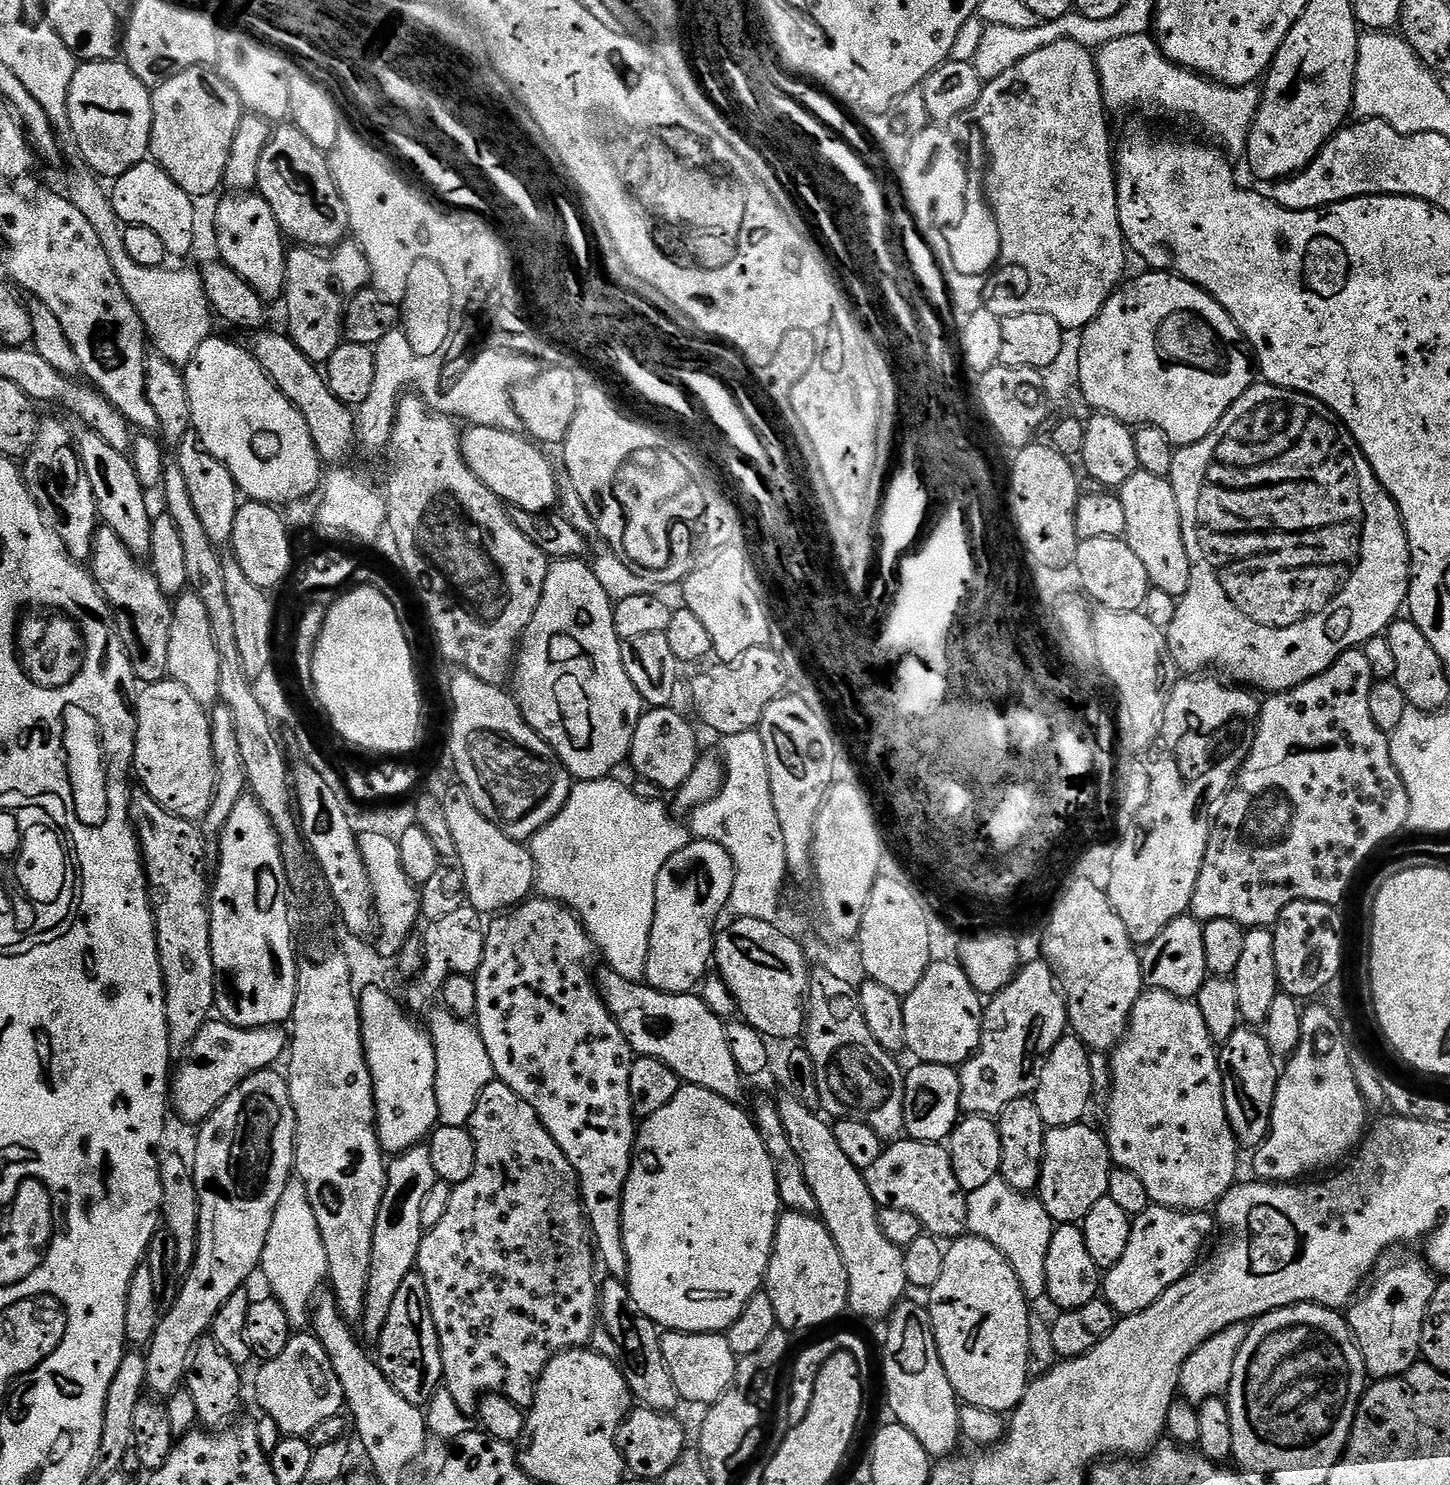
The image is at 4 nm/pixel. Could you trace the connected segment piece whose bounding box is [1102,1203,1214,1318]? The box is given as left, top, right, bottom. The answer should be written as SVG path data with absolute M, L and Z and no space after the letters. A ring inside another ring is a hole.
M1149 1203L1146 1210L1135 1213L1130 1230L1130 1242L1114 1267L1102 1276L1102 1298L1117 1317L1136 1316L1154 1306L1170 1286L1184 1279L1197 1267L1196 1259L1214 1228L1207 1211L1186 1212L1183 1208L1167 1208Z

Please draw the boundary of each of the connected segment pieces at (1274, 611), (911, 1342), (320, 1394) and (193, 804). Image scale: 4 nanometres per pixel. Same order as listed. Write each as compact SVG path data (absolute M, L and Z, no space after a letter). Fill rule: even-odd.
M1267 382L1253 383L1252 387L1246 390L1246 394L1242 394L1242 398L1238 398L1238 402L1234 402L1234 406L1230 406L1230 410L1218 422L1218 426L1214 426L1214 430L1210 430L1210 434L1206 438L1202 438L1202 442L1194 442L1190 446L1177 451L1170 479L1174 486L1174 494L1178 498L1178 514L1182 518L1182 538L1186 546L1186 558L1190 558L1190 586L1186 590L1186 594L1179 597L1177 604L1180 605L1177 606L1172 621L1166 624L1170 658L1179 671L1180 668L1184 671L1181 673L1200 674L1205 670L1212 670L1208 668L1221 668L1225 672L1225 674L1223 673L1225 677L1233 676L1236 679L1233 681L1237 685L1247 686L1249 689L1259 690L1261 693L1264 691L1264 694L1285 692L1291 688L1297 688L1302 682L1325 672L1342 653L1359 649L1370 638L1385 635L1390 625L1401 615L1408 599L1408 579L1412 577L1412 555L1408 552L1408 535L1404 529L1400 511L1396 503L1390 498L1388 491L1378 482L1374 470L1368 465L1368 459L1362 454L1362 450L1356 444L1356 439L1348 432L1347 426L1326 405L1319 404L1314 398L1310 398L1301 392L1291 392L1288 388L1279 388ZM1272 476L1296 476L1296 484L1292 480L1280 480L1275 484L1272 481ZM1280 508L1292 508L1292 528L1288 528L1287 522L1284 521L1284 512Z
M905 1298L892 1309L887 1317L888 1333L884 1336L884 1392L888 1395L888 1408L893 1412L895 1423L906 1426L918 1442L933 1458L947 1458L957 1451L956 1443L961 1443L960 1409L958 1397L938 1354L938 1346L932 1329L932 1319L923 1303L915 1304Z
M296 1334L293 1335L292 1339L286 1342L286 1350L282 1350L282 1354L278 1354L278 1358L273 1360L263 1361L259 1365L260 1373L256 1376L256 1400L260 1403L258 1406L260 1412L270 1414L270 1418L274 1418L274 1422L278 1426L281 1437L285 1436L303 1436L308 1437L309 1434L314 1430L314 1426L318 1426L318 1422L326 1422L326 1418L334 1418L335 1416L341 1415L342 1409L345 1407L344 1403L344 1391L342 1386L338 1382L338 1374L334 1374L334 1366L330 1366L330 1358L326 1354L326 1350L322 1345L317 1342L315 1335L312 1334Z
M165 678L156 684L149 684L139 689L134 700L134 711L136 745L132 766L135 779L140 779L139 787L170 814L193 822L203 821L206 810L210 810L210 802L216 789L212 722L205 705L191 697L190 690L186 690L186 686L182 686L177 680Z

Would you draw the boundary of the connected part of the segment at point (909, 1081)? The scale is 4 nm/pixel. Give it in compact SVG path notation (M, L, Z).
M923 1062L913 1063L913 1068L910 1067L904 1074L904 1132L913 1140L926 1140L929 1142L944 1142L947 1141L948 1135L956 1129L958 1121L961 1119L960 1111L960 1073L951 1064L926 1064Z

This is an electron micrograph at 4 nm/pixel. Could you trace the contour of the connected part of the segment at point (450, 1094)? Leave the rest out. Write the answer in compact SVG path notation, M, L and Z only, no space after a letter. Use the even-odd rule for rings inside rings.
M446 1010L439 1011L431 1013L430 1027L432 1045L436 1051L436 1105L440 1115L439 1123L463 1128L474 1114L474 1106L482 1090L486 1090L486 1086L494 1079L492 1063L490 1054L486 1054L486 1042L482 1042L475 1023L460 1020Z

